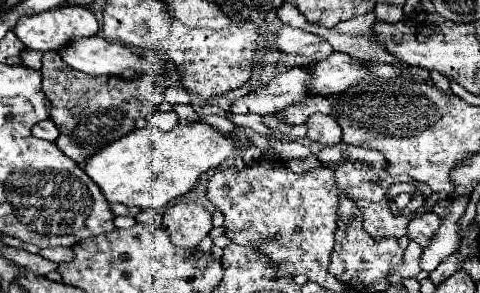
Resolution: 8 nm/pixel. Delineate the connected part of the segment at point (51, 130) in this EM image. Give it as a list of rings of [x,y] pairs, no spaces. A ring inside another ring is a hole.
[[[47,118],[47,120],[43,120],[43,122],[39,122],[37,126],[33,126],[33,136],[37,136],[37,138],[43,138],[43,140],[49,140],[49,142],[55,142],[55,138],[57,138],[57,126],[55,126],[55,122],[51,120],[51,118]]]

